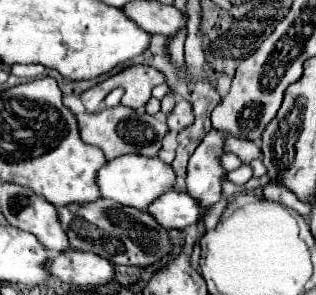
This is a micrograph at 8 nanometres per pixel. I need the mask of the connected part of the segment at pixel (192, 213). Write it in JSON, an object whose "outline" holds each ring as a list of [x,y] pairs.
{"outline":[[[165,192],[147,206],[147,214],[151,214],[161,228],[171,230],[197,222],[197,218],[201,218],[201,208],[185,192]]]}

